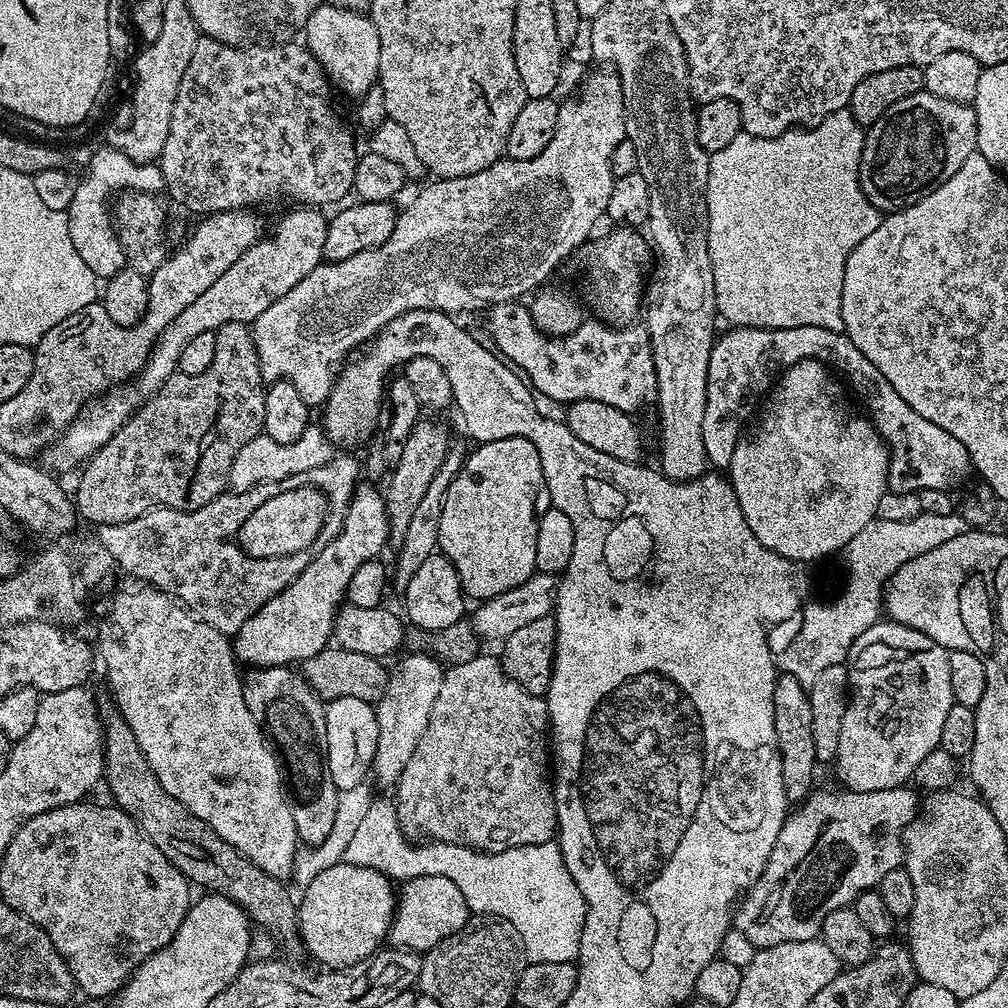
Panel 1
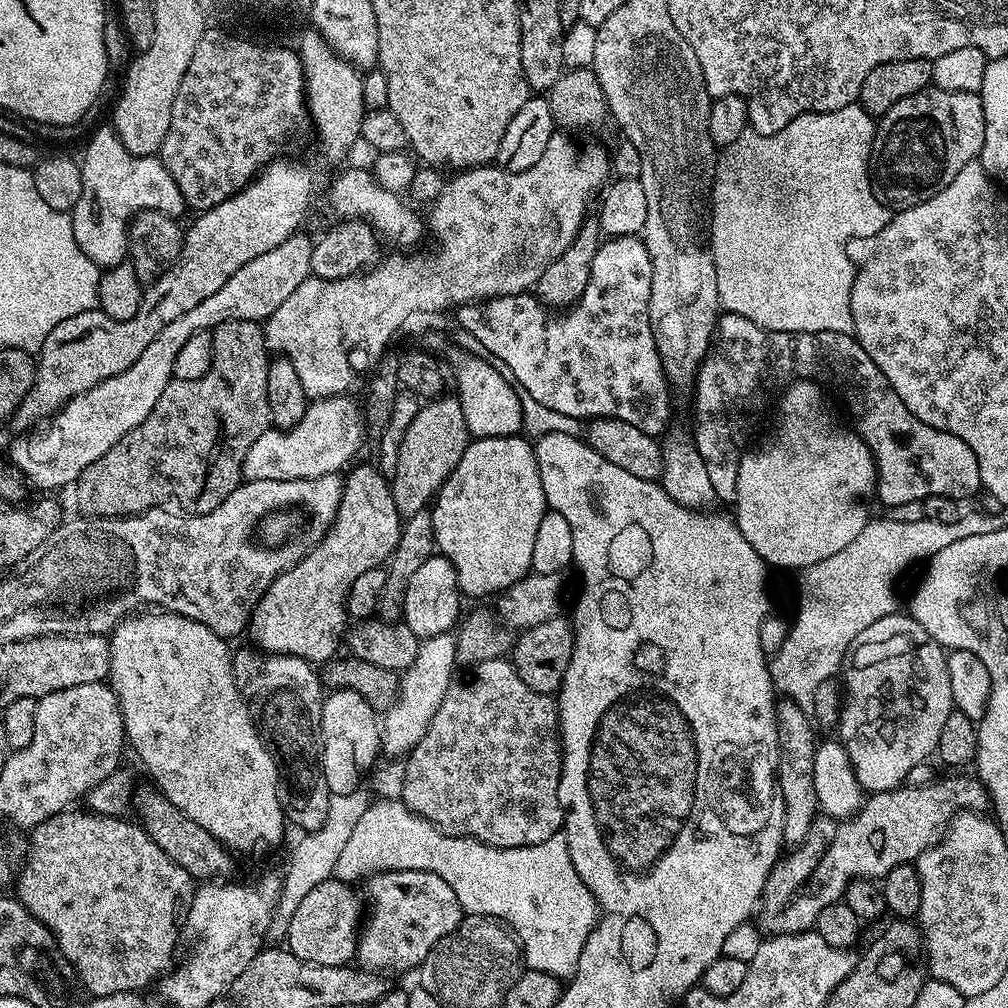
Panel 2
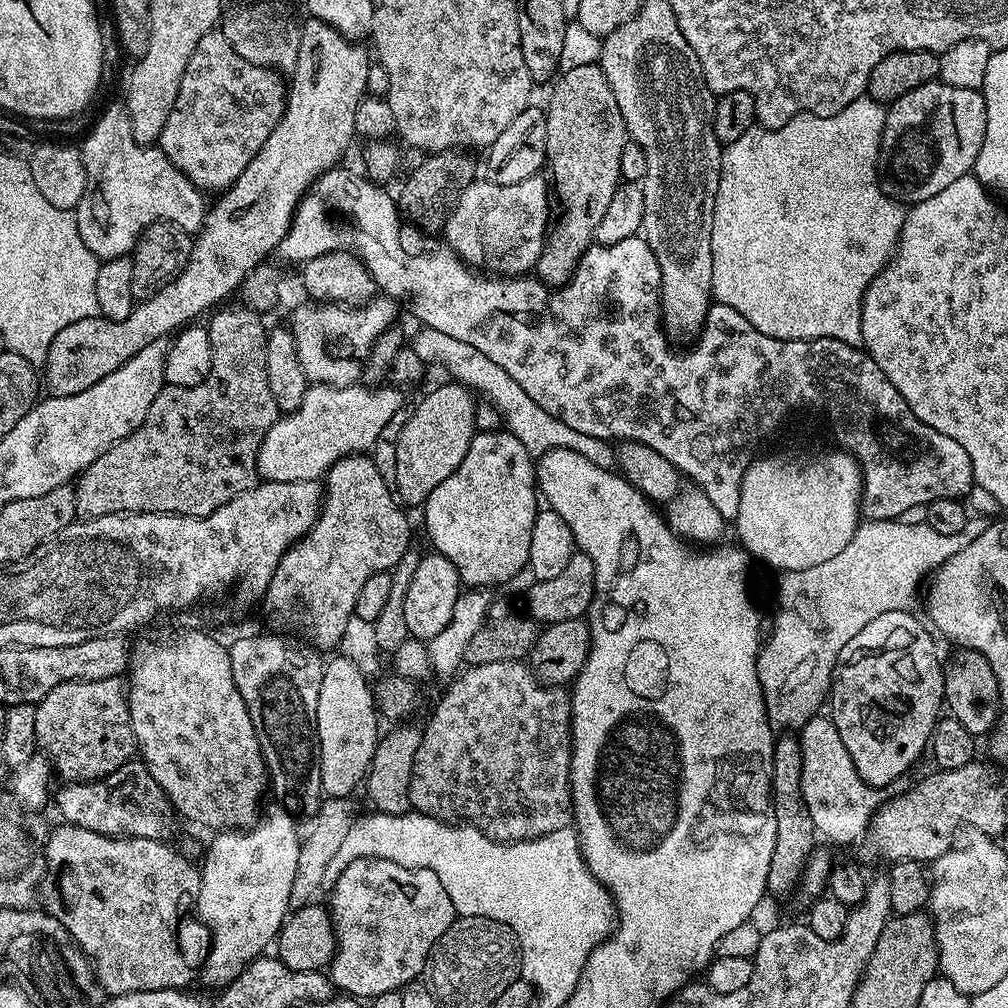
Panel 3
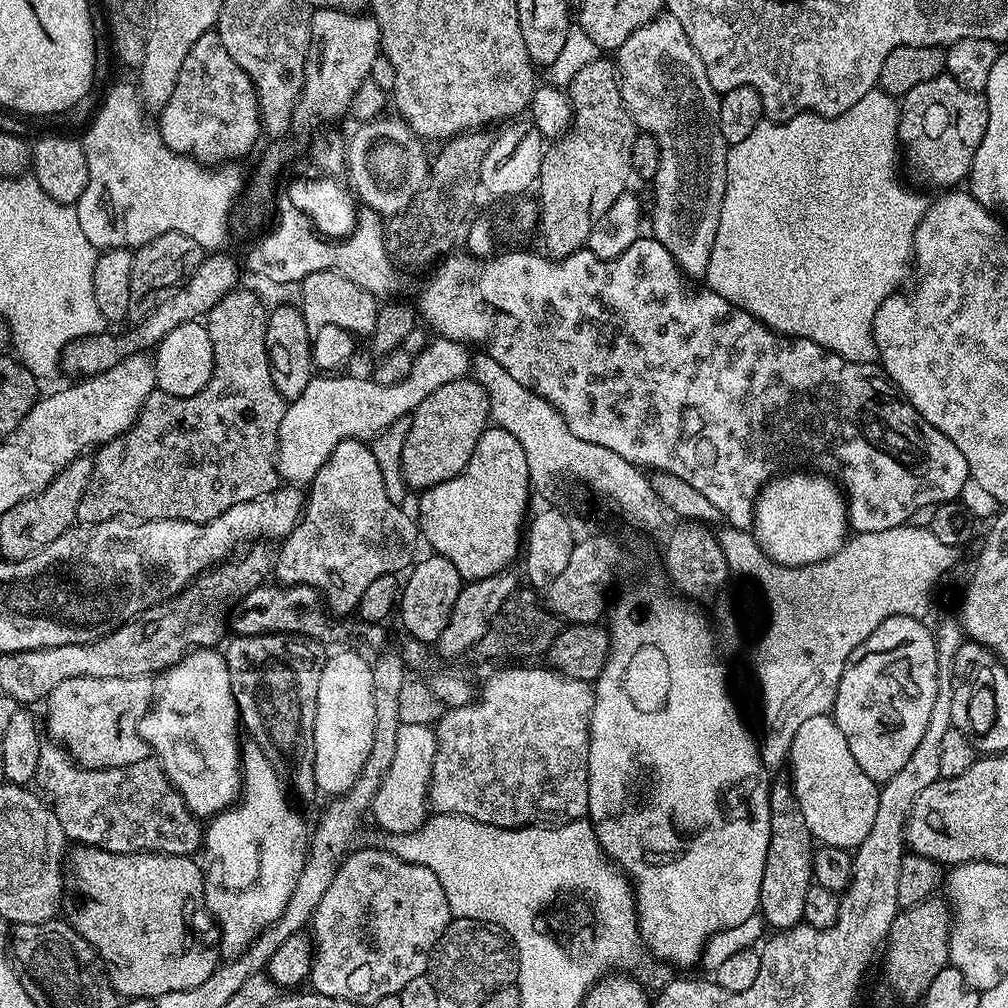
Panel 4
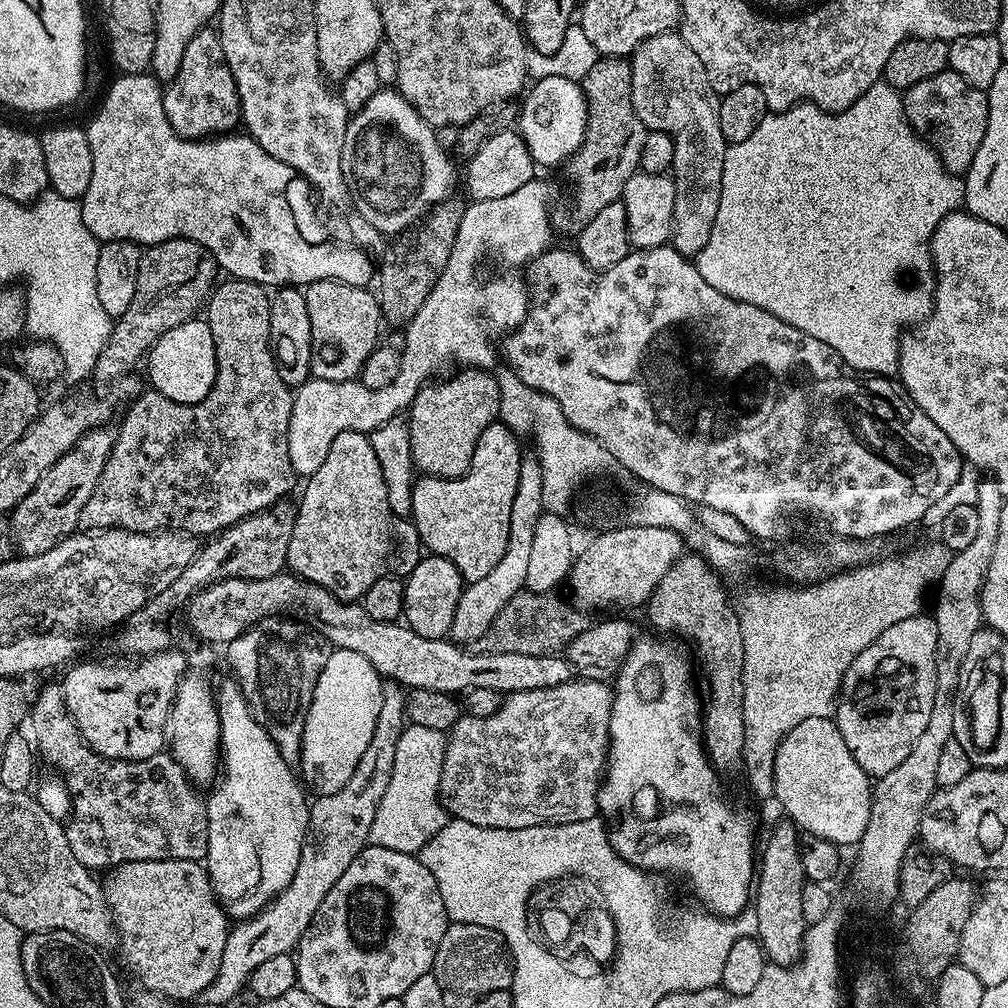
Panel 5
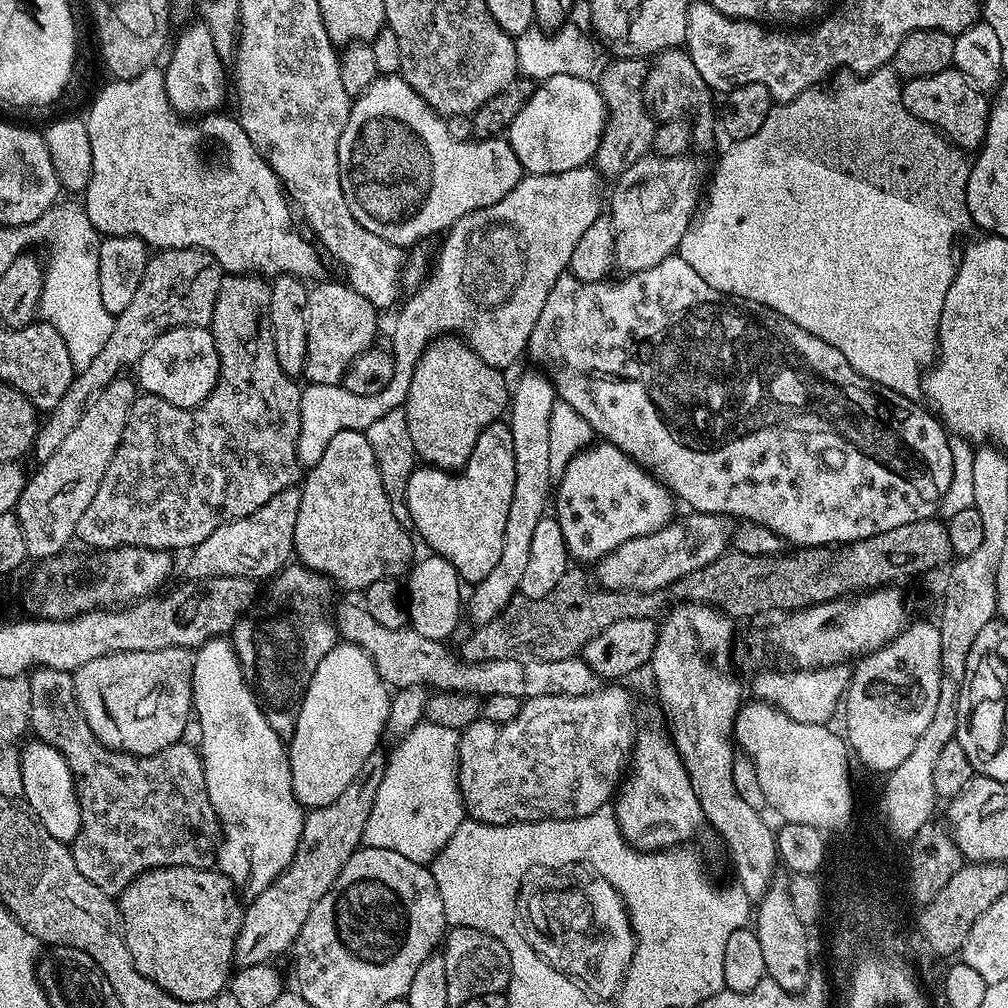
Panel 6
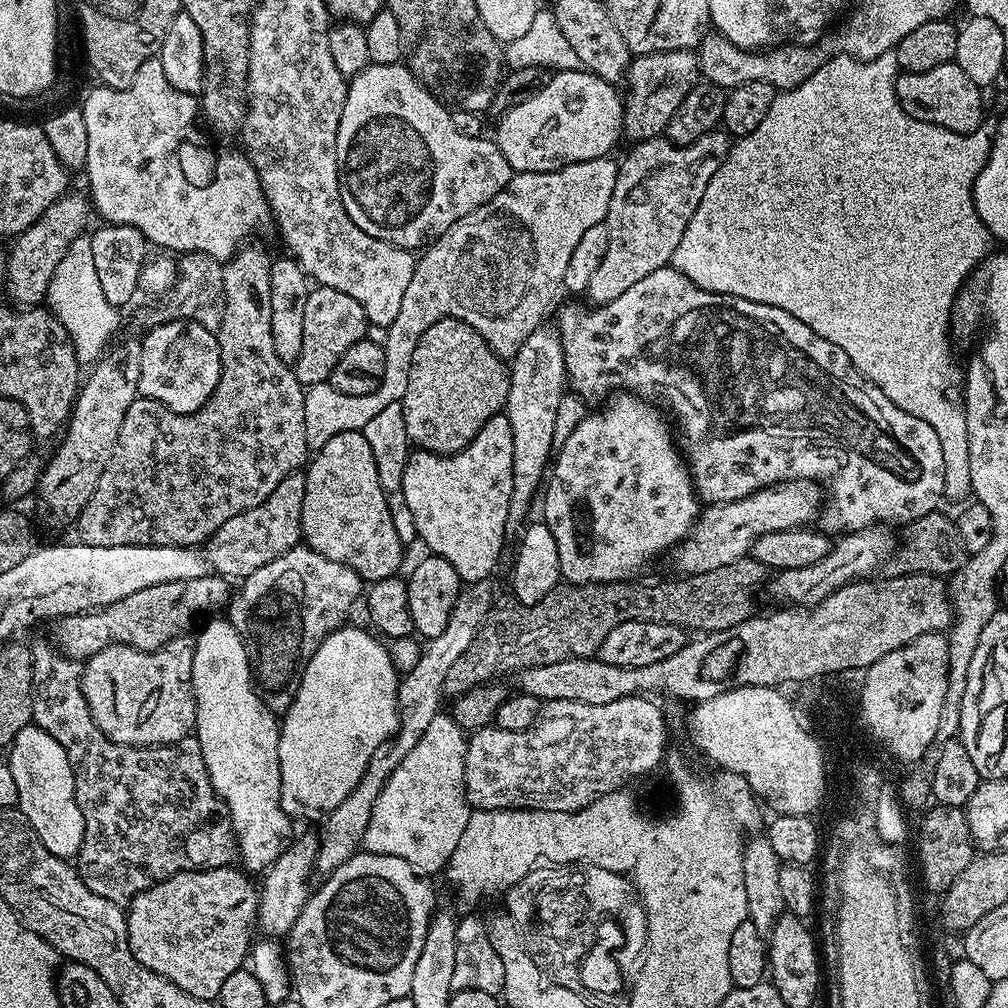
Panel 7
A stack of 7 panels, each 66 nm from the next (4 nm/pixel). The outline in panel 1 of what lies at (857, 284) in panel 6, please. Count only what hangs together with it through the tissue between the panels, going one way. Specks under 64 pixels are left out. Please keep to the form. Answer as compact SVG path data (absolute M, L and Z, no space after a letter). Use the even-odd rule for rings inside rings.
M847 108L838 110L834 114L827 116L825 120L819 121L811 126L797 126L790 132L784 132L781 136L774 138L758 138L751 136L750 133L741 130L734 138L734 142L730 142L723 150L711 153L708 165L710 166L710 174L706 182L706 206L708 207L708 249L710 250L710 262L714 266L714 294L716 295L716 311L721 317L724 316L732 326L742 328L793 328L794 326L822 326L826 330L834 330L835 332L843 332L844 323L842 322L842 278L846 270L846 258L852 253L852 248L856 244L862 242L862 238L866 238L866 234L874 234L874 230L878 230L882 219L882 213L879 208L875 208L870 202L870 198L866 198L866 194L860 185L860 159L862 158L862 150L864 149L865 129L855 120L852 113Z

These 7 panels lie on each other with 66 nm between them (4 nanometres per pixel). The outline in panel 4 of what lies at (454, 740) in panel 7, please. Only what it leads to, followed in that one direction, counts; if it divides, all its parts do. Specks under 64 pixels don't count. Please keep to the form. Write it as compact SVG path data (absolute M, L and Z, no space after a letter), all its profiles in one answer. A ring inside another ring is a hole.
M401 724L398 730L398 742L394 745L394 760L390 762L390 770L386 770L386 778L382 778L382 786L378 786L378 794L374 794L372 799L372 807L370 809L371 819L376 819L376 824L381 828L381 833L391 834L397 836L398 834L406 834L407 832L413 832L423 826L424 821L428 819L430 815L430 805L428 803L428 779L432 773L432 759L436 753L436 730L433 725L430 724Z

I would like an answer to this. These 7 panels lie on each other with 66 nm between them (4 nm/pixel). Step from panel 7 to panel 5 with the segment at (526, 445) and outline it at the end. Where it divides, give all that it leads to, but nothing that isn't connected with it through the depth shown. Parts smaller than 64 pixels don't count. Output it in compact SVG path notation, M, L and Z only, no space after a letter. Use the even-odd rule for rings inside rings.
M528 454L520 461L518 494L514 494L514 506L510 506L510 538L506 542L506 554L483 578L471 581L461 592L458 606L454 610L451 639L456 642L475 642L490 630L490 622L502 614L502 606L510 602L518 593L525 591L526 570L530 559L534 530L538 527L538 518L544 513L542 506L542 466L535 455ZM468 640L468 641L464 641Z

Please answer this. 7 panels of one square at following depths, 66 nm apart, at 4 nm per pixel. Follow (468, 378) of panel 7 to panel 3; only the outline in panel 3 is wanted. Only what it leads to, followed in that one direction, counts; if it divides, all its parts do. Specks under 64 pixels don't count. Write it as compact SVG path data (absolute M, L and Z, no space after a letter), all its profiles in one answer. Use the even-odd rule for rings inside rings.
M447 383L421 398L420 405L409 411L402 434L398 434L394 492L405 505L423 505L434 489L462 466L462 458L466 458L466 450L470 450L470 442L476 437L477 397L461 383Z

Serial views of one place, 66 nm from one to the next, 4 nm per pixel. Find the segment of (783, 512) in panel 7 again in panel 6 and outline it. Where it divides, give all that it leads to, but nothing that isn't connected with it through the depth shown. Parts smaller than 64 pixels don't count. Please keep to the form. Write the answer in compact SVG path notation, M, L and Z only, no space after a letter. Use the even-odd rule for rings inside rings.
M692 512L685 520L677 519L665 528L659 528L638 538L622 542L614 552L595 561L595 583L610 590L642 590L653 592L667 588L675 580L710 566L730 548L729 521L709 512Z

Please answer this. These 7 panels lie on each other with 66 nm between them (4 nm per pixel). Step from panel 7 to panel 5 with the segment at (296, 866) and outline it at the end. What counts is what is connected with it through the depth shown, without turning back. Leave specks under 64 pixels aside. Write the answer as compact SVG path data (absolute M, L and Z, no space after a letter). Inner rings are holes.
M395 680L382 683L382 706L378 710L378 722L374 722L374 734L367 744L354 774L346 786L334 794L317 795L308 810L308 832L302 842L302 854L298 858L298 870L290 878L290 886L277 894L257 916L237 923L226 938L226 950L222 950L222 966L214 982L204 991L202 1000L208 1004L228 1004L240 991L245 991L248 979L270 958L289 955L306 934L322 898L330 894L334 882L346 874L346 866L358 858L363 848L369 847L370 826L374 826L374 814L378 814L378 802L390 786L390 773L394 770L394 753L398 751L398 738L406 727L406 692Z

